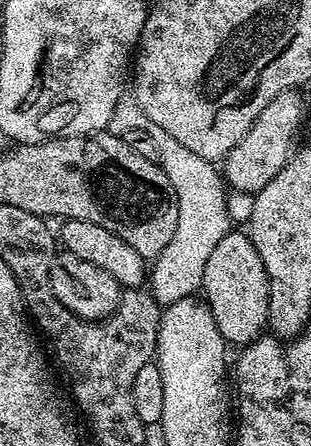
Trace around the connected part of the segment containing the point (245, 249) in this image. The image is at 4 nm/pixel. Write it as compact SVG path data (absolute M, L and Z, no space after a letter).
M232 230L224 238L220 238L216 250L212 250L212 254L208 257L208 266L204 266L200 292L204 297L204 303L212 310L212 318L216 318L216 326L227 345L245 346L257 336L263 335L270 319L270 283L264 270L264 262L260 262L260 254L256 254L256 246L252 246L250 237L245 231Z

